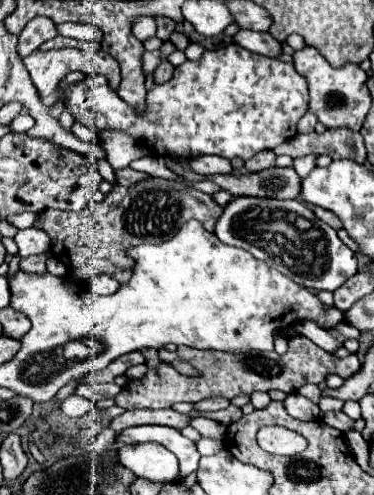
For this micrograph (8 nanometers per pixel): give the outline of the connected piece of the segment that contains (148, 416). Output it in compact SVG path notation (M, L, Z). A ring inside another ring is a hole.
M171 407L169 409L131 409L131 411L125 411L119 417L115 417L109 423L109 427L115 433L121 433L123 429L133 427L133 425L169 425L175 429L183 429L189 425L191 419L193 419L191 415L179 413Z

